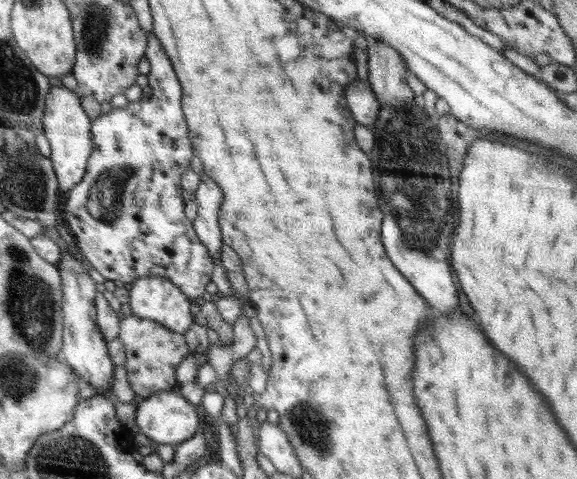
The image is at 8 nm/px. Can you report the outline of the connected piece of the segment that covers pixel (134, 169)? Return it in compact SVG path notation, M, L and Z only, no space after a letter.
M148 33L147 50L145 51L145 58L149 61L151 71L149 74L149 86L153 89L152 95L149 97L142 97L139 101L131 101L124 107L113 108L108 112L105 111L100 117L91 120L91 134L92 134L92 153L87 161L85 167L85 174L82 179L76 183L74 187L67 193L63 199L63 208L61 220L67 226L71 235L74 237L79 251L82 253L84 263L96 269L103 275L106 280L120 280L124 283L133 284L141 277L164 277L169 279L174 285L180 288L180 291L186 295L190 302L200 301L201 295L204 293L204 287L211 281L213 272L213 260L208 253L208 248L198 239L193 222L188 220L185 215L185 202L182 200L183 187L181 186L182 174L189 169L191 162L191 155L193 149L191 148L191 141L189 138L189 129L187 128L186 120L184 119L183 109L181 106L182 86L174 72L172 62L168 59L166 52L160 45L160 40L153 34Z

